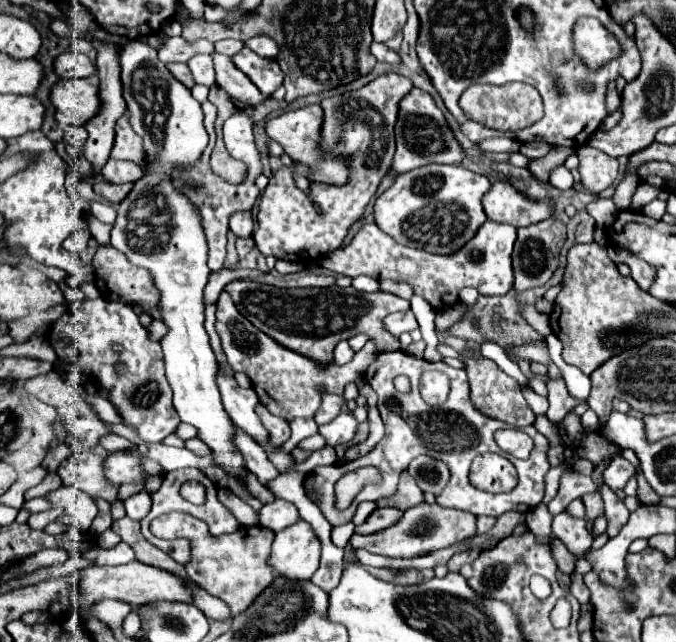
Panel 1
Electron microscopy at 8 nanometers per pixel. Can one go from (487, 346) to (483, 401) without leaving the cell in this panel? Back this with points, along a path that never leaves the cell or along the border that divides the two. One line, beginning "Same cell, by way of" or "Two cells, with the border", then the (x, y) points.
Two cells, with the border (480, 354), (487, 359), (491, 359), (523, 388)

